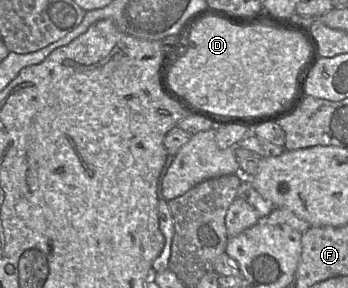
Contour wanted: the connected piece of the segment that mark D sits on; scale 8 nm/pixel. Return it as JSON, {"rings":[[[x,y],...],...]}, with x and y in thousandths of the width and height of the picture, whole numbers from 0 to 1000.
{"rings":[[[598,56],[552,97],[540,146],[543,174],[474,260],[477,309],[534,337],[580,378],[635,399],[741,406],[833,372],[856,337],[862,247],[897,205],[894,156],[865,108],[796,94],[753,69],[675,83]]]}

